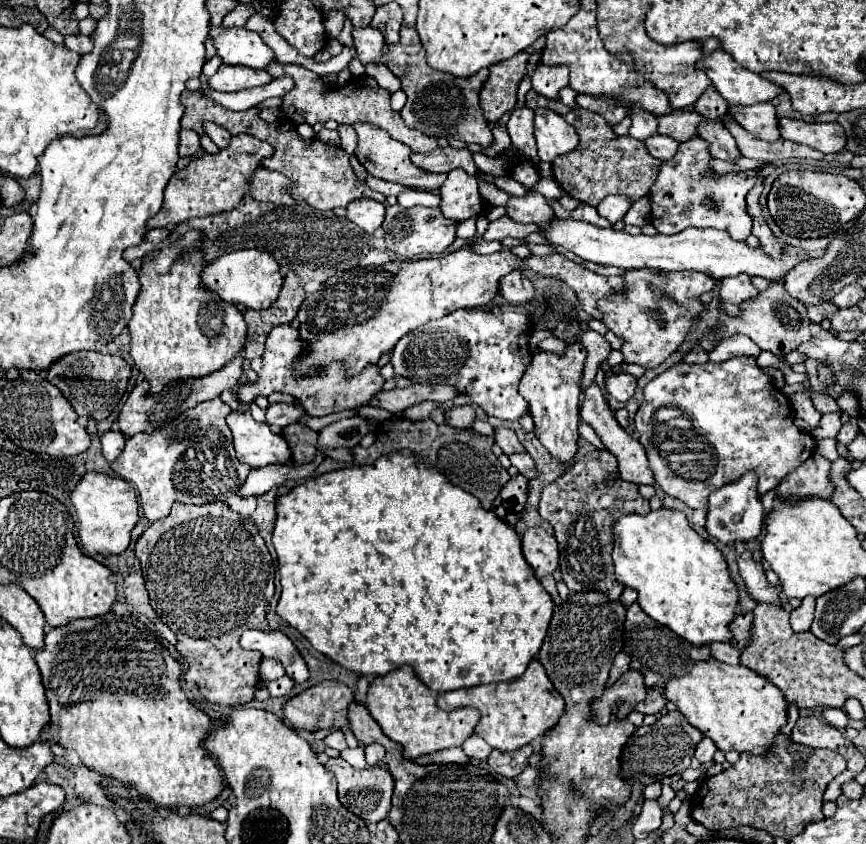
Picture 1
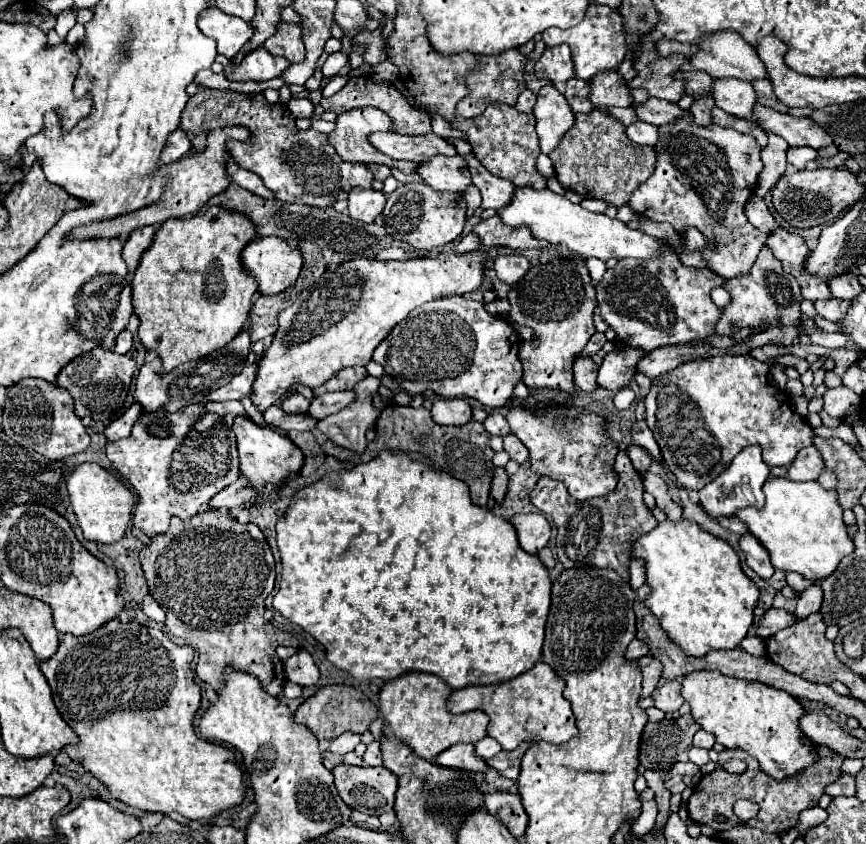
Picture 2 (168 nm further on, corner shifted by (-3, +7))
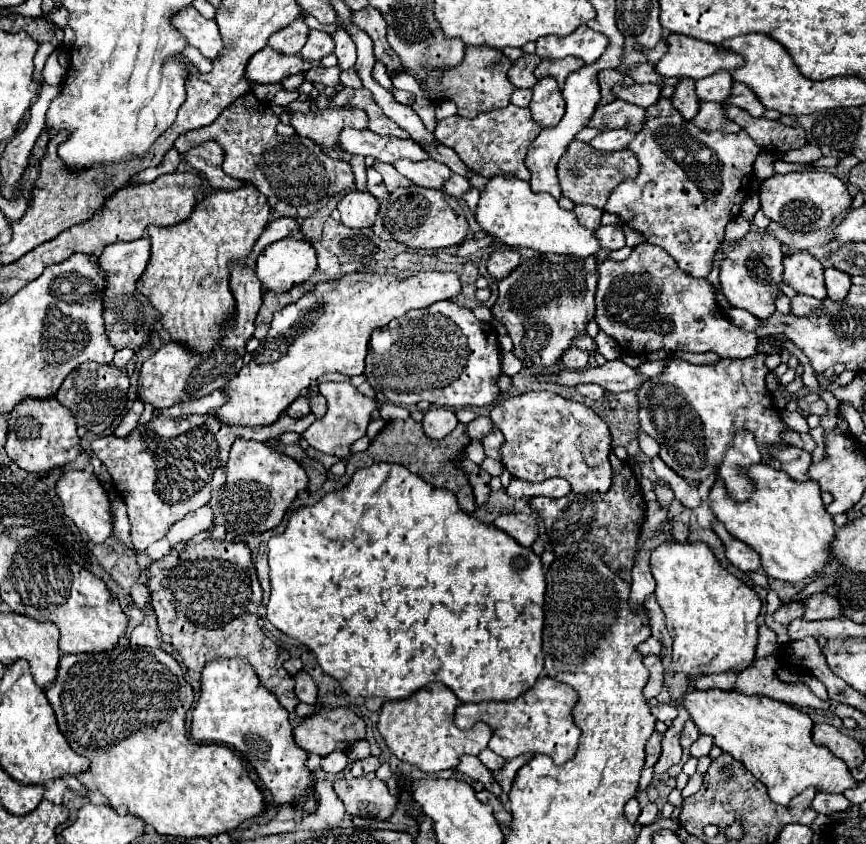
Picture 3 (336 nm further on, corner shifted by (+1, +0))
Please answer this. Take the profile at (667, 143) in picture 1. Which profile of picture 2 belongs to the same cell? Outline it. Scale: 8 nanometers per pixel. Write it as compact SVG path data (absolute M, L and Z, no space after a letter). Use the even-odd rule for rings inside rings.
M636 121L636 123L626 127L626 135L630 137L630 141L634 141L638 145L656 145L656 141L658 141L658 127L646 125L642 121Z

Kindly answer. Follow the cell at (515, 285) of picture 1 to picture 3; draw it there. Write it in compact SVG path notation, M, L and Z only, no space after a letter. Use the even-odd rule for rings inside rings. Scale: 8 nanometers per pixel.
M506 250L506 252L494 252L488 258L488 274L494 280L502 280L506 278L506 274L510 274L512 270L516 270L520 266L520 254L516 250Z

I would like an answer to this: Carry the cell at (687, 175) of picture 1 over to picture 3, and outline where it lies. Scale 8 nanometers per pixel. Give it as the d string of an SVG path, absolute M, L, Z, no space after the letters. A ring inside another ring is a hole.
M660 98L660 100L658 100L654 106L650 106L646 112L648 112L648 114L646 114L646 116L648 116L648 118L646 118L646 130L638 132L636 138L634 138L634 142L630 144L630 150L636 154L636 158L638 158L638 162L640 162L640 174L638 174L636 180L626 180L626 182L618 184L616 190L612 190L612 194L610 194L608 202L606 202L606 212L612 212L612 214L620 216L624 224L630 224L630 226L636 228L638 232L642 232L642 236L644 236L650 244L656 244L656 246L664 248L670 256L676 258L678 266L680 266L686 274L690 274L690 276L694 276L694 278L706 278L706 276L710 274L710 268L712 268L712 256L714 256L716 248L718 248L718 246L722 244L722 240L724 240L724 228L726 228L726 224L728 224L730 220L738 218L740 206L742 206L742 202L748 198L748 188L750 188L750 180L752 180L752 164L754 164L756 156L760 154L760 148L758 148L758 144L756 144L746 132L742 132L742 134L722 134L722 132L704 132L704 130L698 130L692 122L688 122L686 118L682 118L682 114L672 106L672 102L670 102L668 98Z

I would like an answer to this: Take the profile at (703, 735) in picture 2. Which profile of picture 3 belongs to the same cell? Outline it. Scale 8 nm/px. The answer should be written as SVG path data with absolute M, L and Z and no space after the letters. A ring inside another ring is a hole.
M700 736L692 746L690 746L690 754L694 758L700 758L700 756L706 756L712 748L712 738L710 736Z

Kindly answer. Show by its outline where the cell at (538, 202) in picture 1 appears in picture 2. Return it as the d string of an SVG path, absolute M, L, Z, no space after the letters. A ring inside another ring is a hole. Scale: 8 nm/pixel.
M466 155L464 159L470 167L472 183L482 193L482 209L500 209L502 205L508 205L514 195L516 185L492 175L474 155Z

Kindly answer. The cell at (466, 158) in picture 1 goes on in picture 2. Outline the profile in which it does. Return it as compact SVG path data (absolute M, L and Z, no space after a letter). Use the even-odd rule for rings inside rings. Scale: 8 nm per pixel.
M394 131L370 135L370 143L378 151L390 155L392 159L406 159L420 163L434 155L456 155L456 149L446 143L446 139L428 133L428 135L398 135Z

